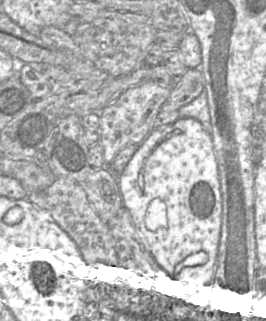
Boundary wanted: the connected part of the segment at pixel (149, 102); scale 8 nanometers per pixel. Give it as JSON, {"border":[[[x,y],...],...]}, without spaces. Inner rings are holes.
{"border":[[[142,81],[123,92],[110,106],[102,109],[99,114],[99,141],[103,147],[104,168],[112,163],[116,155],[126,147],[139,146],[152,132],[155,119],[167,102],[171,88],[160,87],[152,81]]]}

